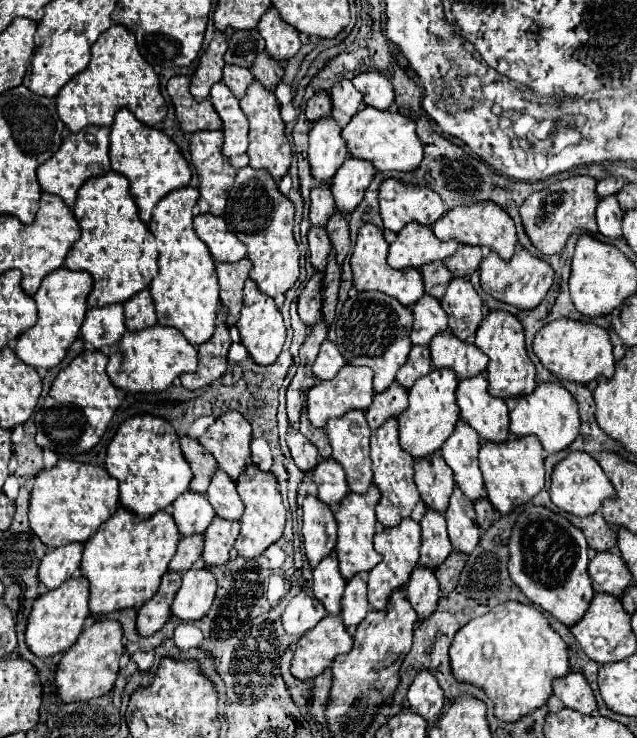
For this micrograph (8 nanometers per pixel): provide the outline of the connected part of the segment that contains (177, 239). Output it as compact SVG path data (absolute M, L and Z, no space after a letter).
M190 186L166 194L154 208L152 220L148 222L148 228L156 238L156 250L160 254L158 256L158 276L150 284L150 294L154 298L158 324L178 328L192 346L200 346L206 340L210 340L210 336L214 334L214 320L216 320L216 310L218 310L218 282L216 282L214 258L210 256L204 242L198 242L200 238L192 230L192 218L194 218L192 208L194 208L198 196L200 196L198 190L190 188Z

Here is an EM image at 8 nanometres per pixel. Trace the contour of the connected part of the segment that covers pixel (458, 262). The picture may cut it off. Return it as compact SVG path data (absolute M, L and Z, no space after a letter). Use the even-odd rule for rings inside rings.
M458 246L454 258L448 258L444 264L450 270L452 278L470 278L472 272L480 268L480 262L486 258L488 250L482 246Z

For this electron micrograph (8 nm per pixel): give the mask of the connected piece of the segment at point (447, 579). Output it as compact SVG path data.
M452 552L448 556L448 560L436 570L436 578L440 582L440 592L444 596L450 594L450 590L454 590L454 586L458 584L458 578L460 578L460 572L462 572L464 562L466 562L466 556L464 554Z

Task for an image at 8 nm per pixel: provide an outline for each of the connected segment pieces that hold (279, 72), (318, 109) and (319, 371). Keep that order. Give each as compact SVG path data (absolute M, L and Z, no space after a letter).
M266 52L258 54L258 60L252 64L250 72L254 80L258 80L266 90L274 90L284 76L284 68L280 66L280 62L272 60Z
M318 92L316 96L312 96L306 104L306 118L308 122L318 122L318 118L326 118L332 112L332 102L330 96L324 92Z
M324 340L322 346L320 346L320 352L318 352L318 358L312 366L314 374L320 378L320 380L330 380L338 374L338 370L346 364L344 356L338 352L336 344L330 342L330 340Z

